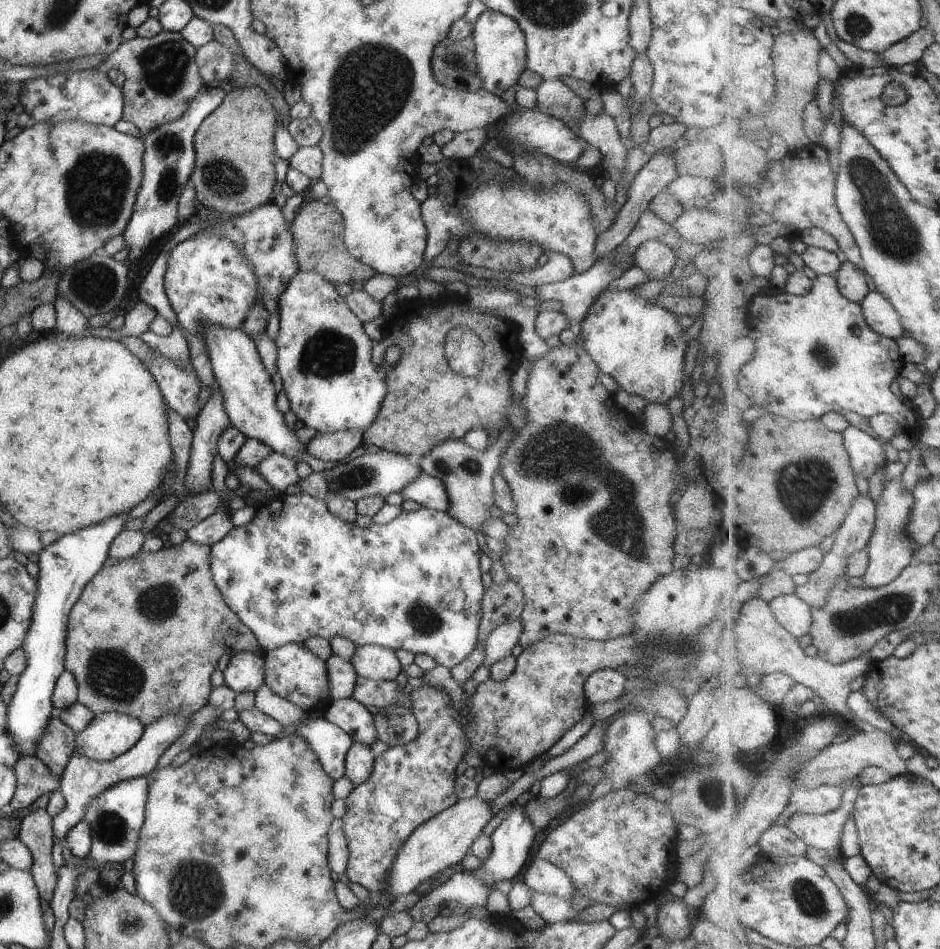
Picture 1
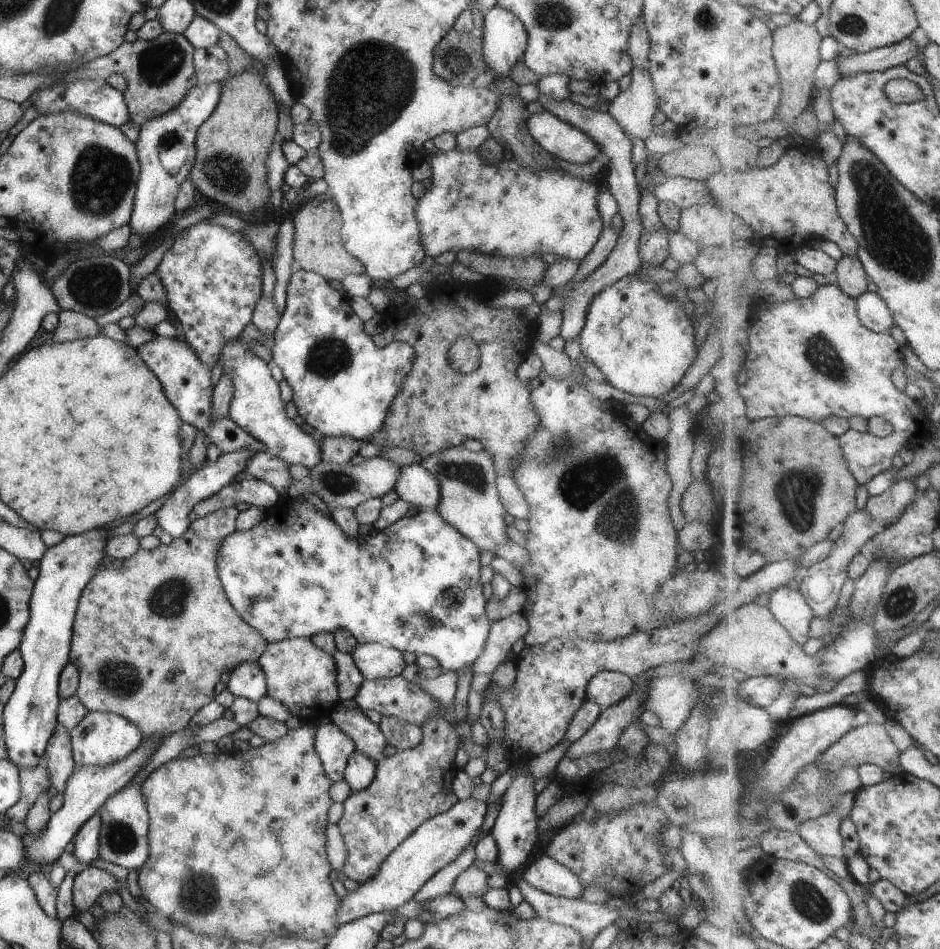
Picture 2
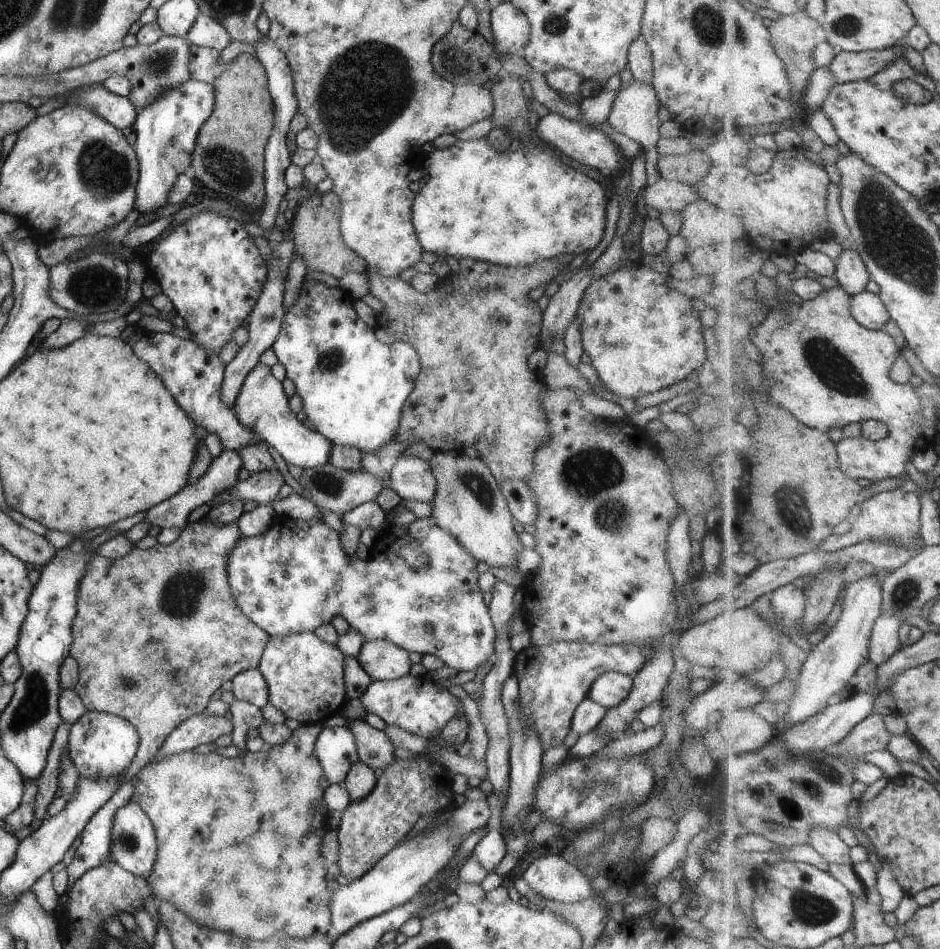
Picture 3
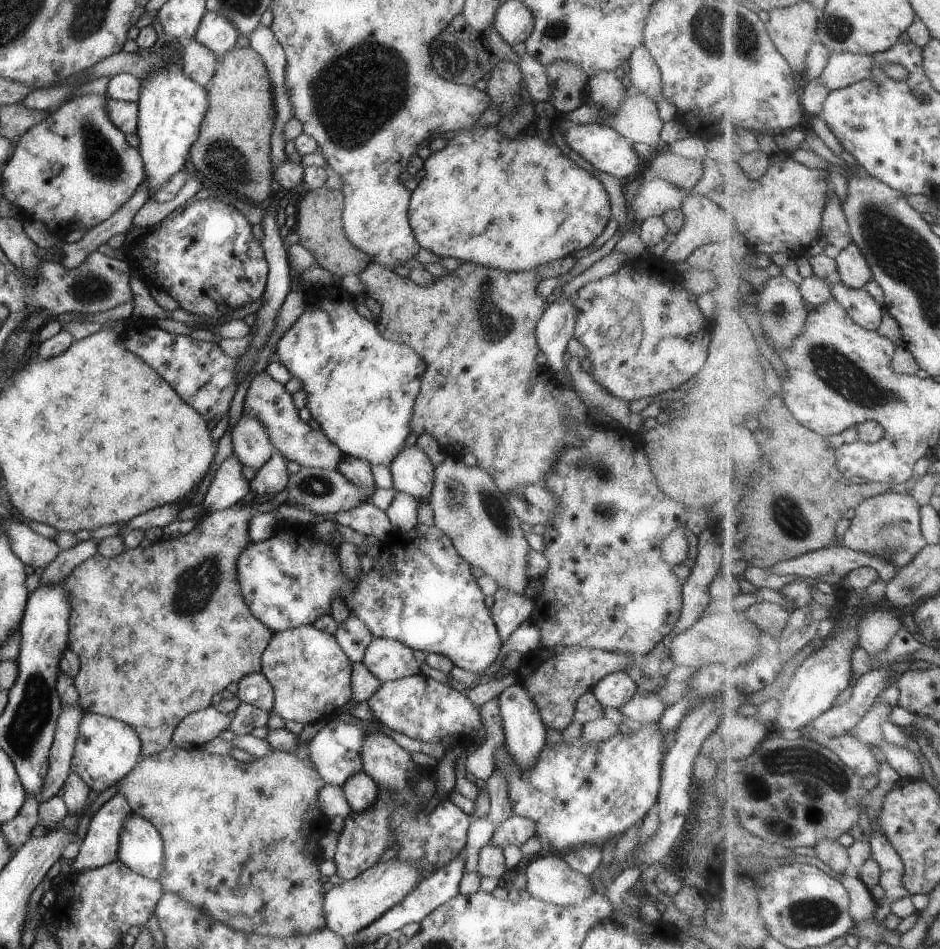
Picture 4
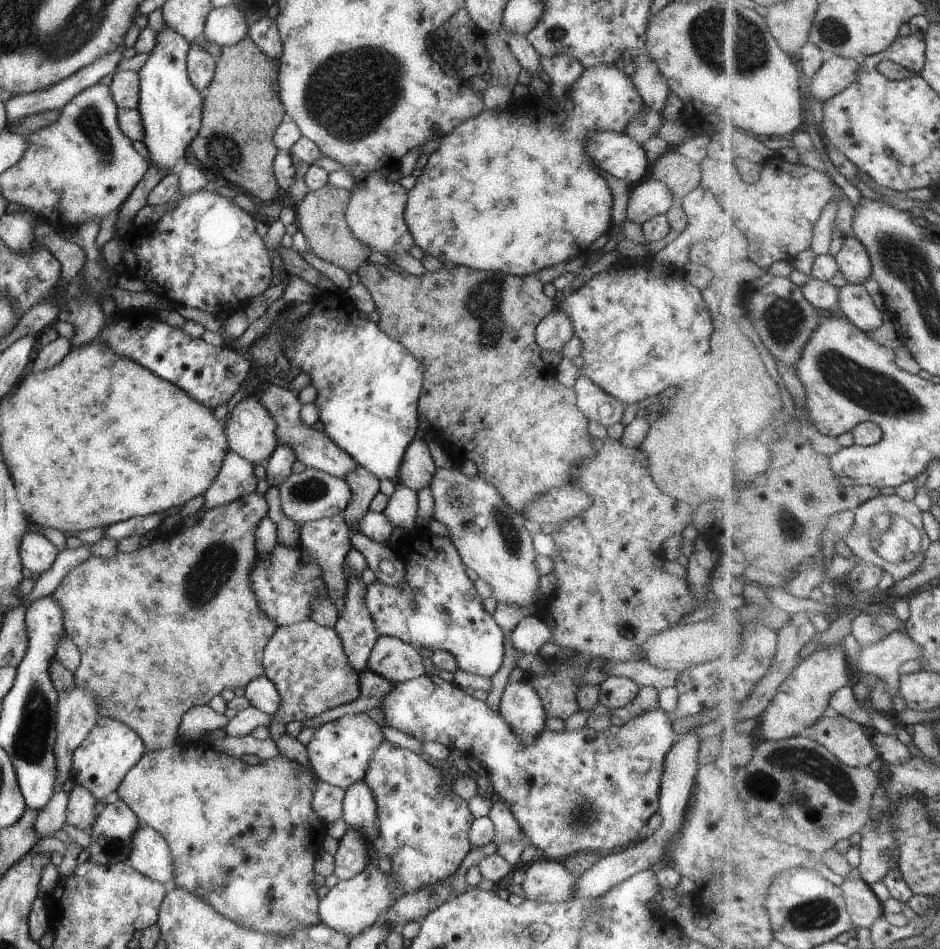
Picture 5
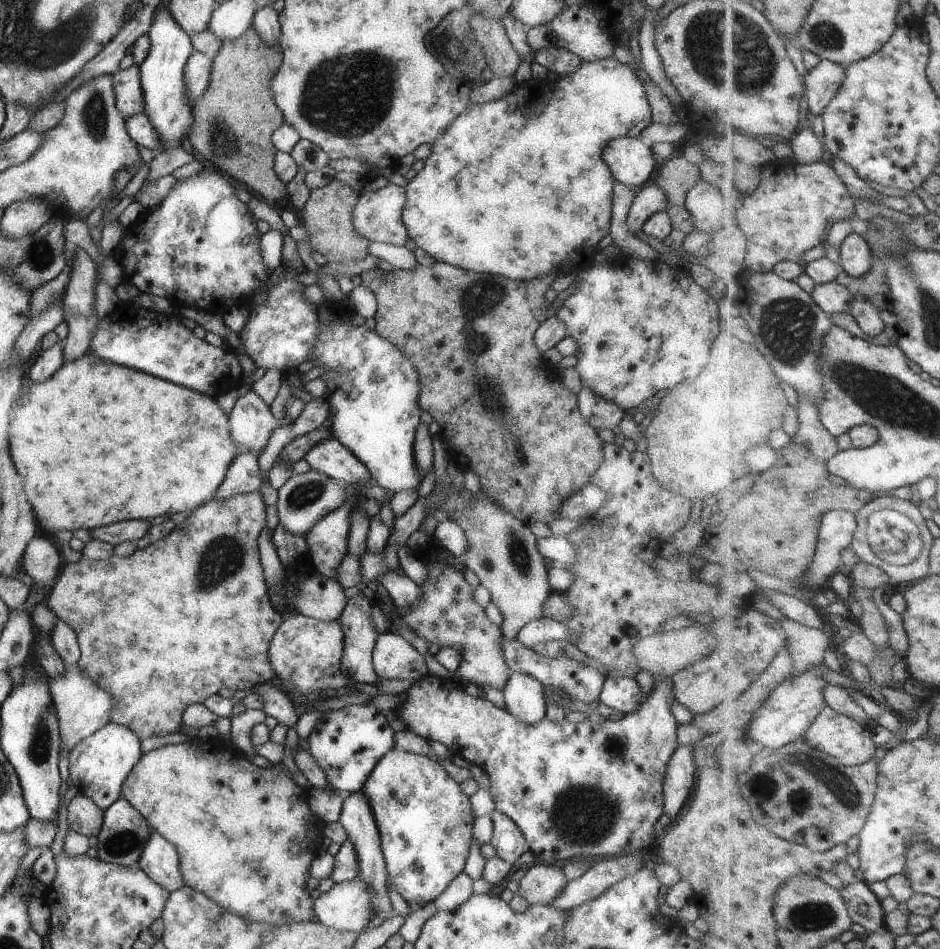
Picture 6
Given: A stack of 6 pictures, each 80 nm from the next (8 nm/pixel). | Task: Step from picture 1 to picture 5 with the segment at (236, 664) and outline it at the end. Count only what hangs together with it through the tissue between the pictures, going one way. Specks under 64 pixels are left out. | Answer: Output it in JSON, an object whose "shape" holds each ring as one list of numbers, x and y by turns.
{"shape":[[265,675,256,676,245,684,243,696,251,707,268,715,274,714,280,701,275,685]]}

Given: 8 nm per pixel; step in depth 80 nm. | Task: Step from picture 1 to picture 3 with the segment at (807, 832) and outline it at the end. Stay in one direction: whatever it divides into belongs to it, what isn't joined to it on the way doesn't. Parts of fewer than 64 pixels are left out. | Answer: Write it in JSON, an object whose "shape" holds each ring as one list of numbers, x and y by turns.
{"shape":[[815,827,808,834,808,842,819,854,826,858,828,862,839,864,851,864,851,847,840,836,837,831,827,827]]}

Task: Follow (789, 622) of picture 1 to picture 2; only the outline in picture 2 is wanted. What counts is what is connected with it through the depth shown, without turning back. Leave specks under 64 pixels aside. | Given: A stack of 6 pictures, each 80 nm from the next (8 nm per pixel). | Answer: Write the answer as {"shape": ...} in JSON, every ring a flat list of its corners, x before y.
{"shape":[[781,587,773,591,770,596,770,605,768,607,775,615,778,622,787,629,787,632,793,637,793,640,802,647,805,646,807,636,809,636,809,632,811,632,807,627,811,624,814,614,812,608,807,604,805,597,799,589,793,590,791,588]]}

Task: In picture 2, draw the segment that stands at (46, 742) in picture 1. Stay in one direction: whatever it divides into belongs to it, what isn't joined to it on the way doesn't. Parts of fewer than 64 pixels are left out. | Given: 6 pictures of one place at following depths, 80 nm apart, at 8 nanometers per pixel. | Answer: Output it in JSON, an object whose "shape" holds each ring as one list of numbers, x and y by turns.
{"shape":[[57,726,44,748,43,764,50,775,50,786,62,794,66,778,74,762,68,732,57,731]]}

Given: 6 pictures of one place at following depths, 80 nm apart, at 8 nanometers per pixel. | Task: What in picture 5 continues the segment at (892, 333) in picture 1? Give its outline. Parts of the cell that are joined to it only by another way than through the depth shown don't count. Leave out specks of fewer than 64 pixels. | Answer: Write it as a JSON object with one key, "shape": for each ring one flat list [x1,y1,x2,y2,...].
{"shape":[[845,284,839,288,839,306,843,315,865,332,883,326,883,311,877,310,864,284]]}

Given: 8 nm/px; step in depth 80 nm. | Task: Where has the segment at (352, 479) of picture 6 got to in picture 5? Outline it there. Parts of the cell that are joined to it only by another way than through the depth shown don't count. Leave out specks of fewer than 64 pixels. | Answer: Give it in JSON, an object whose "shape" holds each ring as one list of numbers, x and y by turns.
{"shape":[[263,383,257,398,258,403,267,410,269,416,274,420,276,444,288,446,296,460,302,462,306,467,344,478,345,473,357,466,353,458,329,439,324,431,306,427,300,421,301,404,297,400,296,393,273,383]]}

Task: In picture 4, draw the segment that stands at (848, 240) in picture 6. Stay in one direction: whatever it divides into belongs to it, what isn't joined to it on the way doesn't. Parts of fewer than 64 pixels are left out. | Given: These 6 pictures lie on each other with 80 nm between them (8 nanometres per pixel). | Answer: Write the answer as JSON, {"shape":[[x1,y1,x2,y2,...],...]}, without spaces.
{"shape":[[855,243,841,250,835,259,841,281,852,289,863,289,867,282,873,280,873,271]]}

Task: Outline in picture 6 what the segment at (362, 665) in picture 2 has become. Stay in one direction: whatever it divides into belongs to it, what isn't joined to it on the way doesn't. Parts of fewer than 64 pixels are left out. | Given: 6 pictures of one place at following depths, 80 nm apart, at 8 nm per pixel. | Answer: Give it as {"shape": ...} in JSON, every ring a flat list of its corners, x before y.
{"shape":[[396,632,377,635,372,650,372,665,381,679,416,681,428,674,424,656]]}

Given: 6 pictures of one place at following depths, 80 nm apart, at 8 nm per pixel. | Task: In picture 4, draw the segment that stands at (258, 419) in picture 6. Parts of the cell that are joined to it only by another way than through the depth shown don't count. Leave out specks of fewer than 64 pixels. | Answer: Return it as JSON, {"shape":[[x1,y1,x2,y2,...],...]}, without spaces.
{"shape":[[243,412,230,429,230,437,232,454,242,466,249,466,254,471,261,468,274,452,265,427,257,419,248,417]]}

